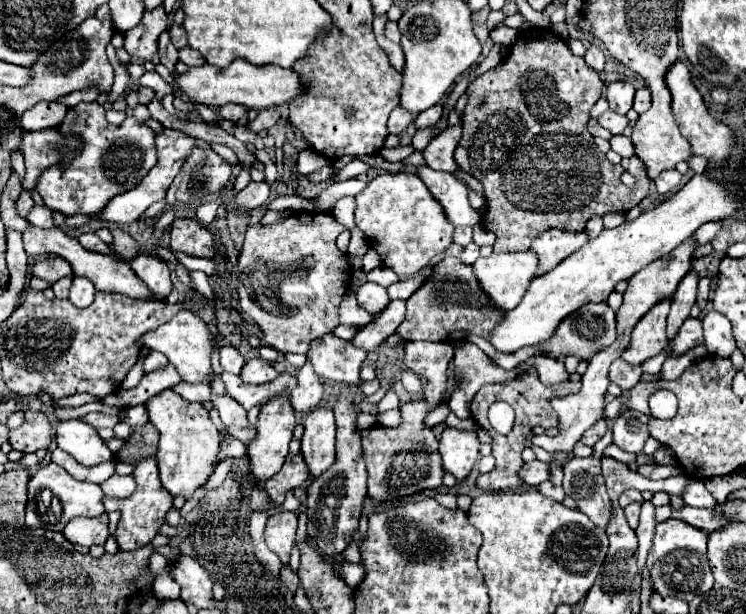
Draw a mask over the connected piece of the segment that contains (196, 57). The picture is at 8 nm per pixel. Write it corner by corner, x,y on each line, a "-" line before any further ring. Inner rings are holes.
182,48
180,50
180,60
188,67
198,67
206,64
206,60
200,56
200,52
196,52
192,48

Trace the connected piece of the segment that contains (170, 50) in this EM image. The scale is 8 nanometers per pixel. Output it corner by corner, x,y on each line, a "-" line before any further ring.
162,32
160,38
158,38
158,54
160,54
160,62
162,62
170,72
174,72
174,64
178,62
178,50
172,46
168,32

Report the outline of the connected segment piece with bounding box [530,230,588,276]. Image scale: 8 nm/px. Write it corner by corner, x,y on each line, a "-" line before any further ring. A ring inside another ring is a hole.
546,230
532,242
532,250
538,256
536,276
556,268
566,256
576,252
588,242
586,232
562,232
562,230

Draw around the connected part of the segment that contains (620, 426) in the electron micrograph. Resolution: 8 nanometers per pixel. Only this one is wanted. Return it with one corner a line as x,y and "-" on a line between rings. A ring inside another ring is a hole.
628,412
622,414
612,424
614,444
618,444
624,452
640,454
644,442
648,440
648,416
642,412

